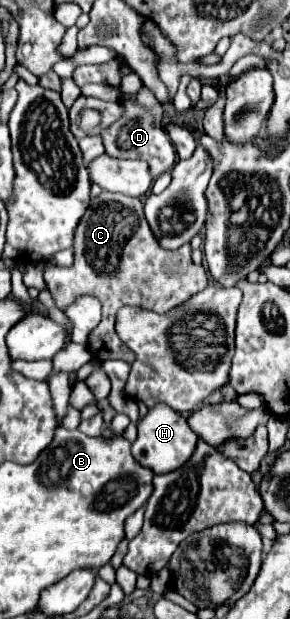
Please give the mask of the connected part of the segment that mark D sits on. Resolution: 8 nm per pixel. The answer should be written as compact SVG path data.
M142 87L136 95L132 95L124 103L124 109L126 109L126 115L118 123L114 123L106 131L102 131L106 155L116 157L116 159L144 159L150 163L150 173L154 175L154 179L160 177L162 173L170 171L176 163L176 149L160 125L162 107L160 107L158 99L154 99L154 95L146 87Z

